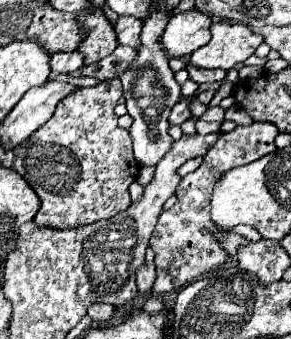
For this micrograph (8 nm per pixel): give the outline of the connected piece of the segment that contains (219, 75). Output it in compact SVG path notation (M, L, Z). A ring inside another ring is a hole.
M188 64L186 70L190 74L190 80L194 80L198 84L212 84L212 82L220 82L226 78L226 70L202 70L192 64Z

